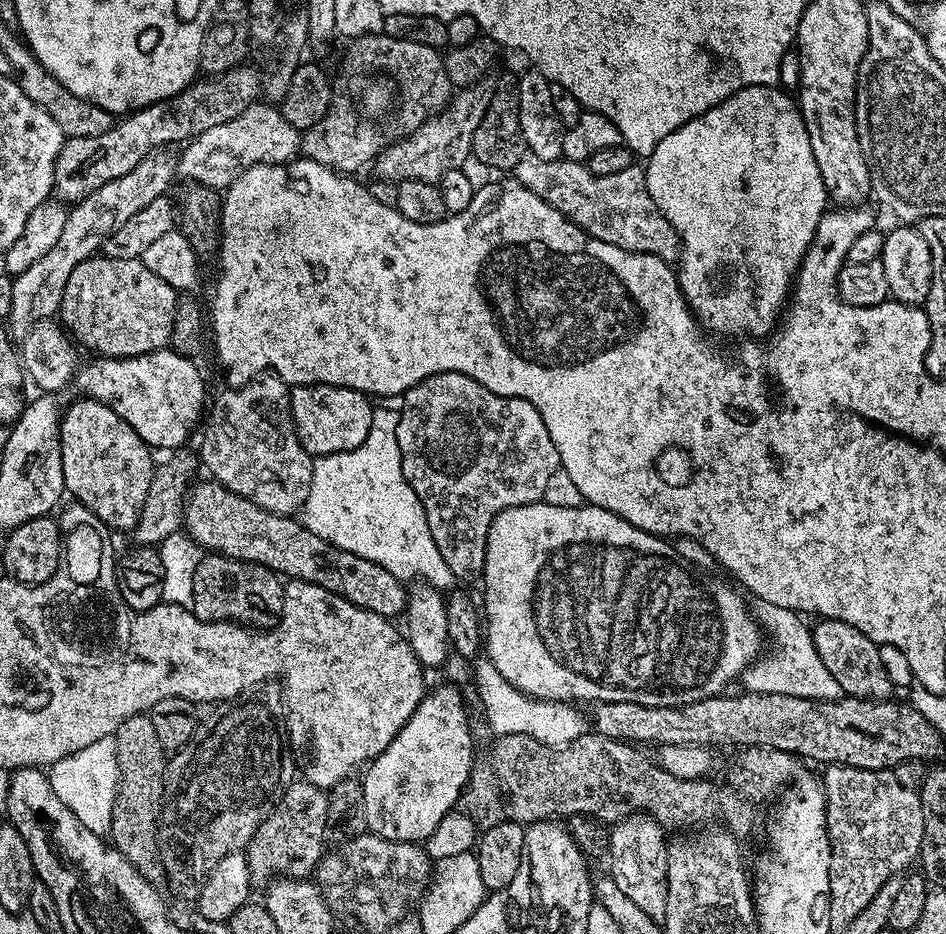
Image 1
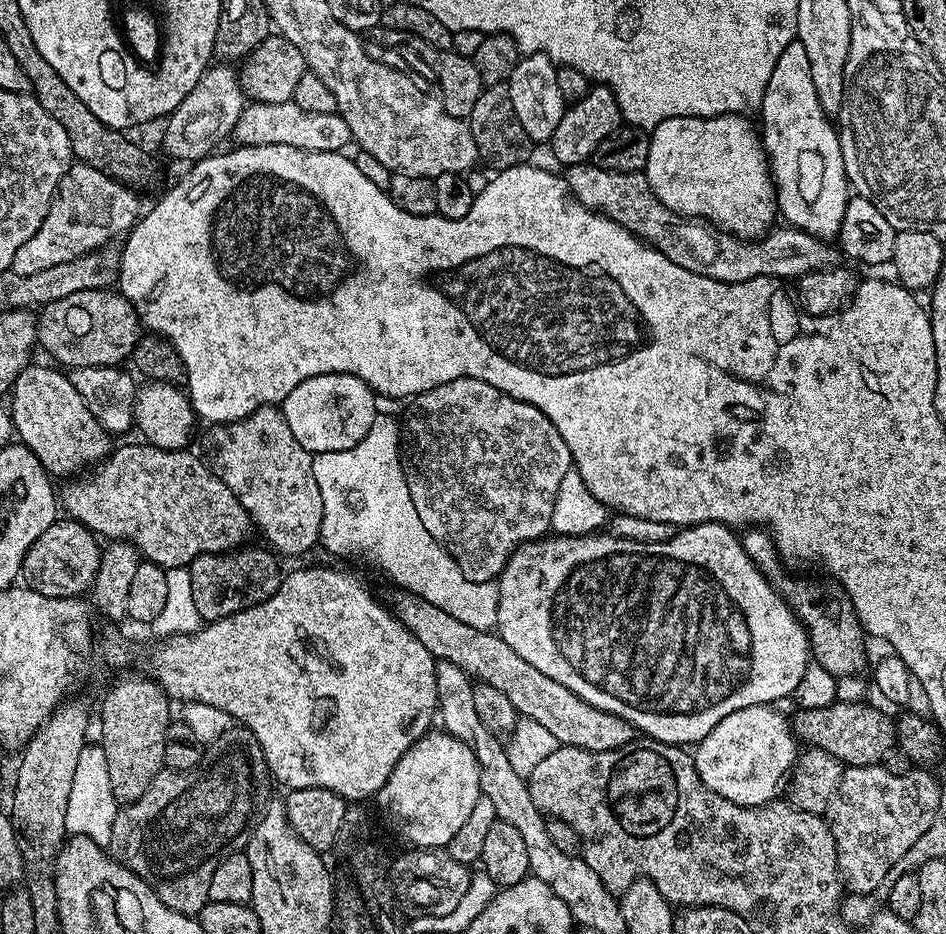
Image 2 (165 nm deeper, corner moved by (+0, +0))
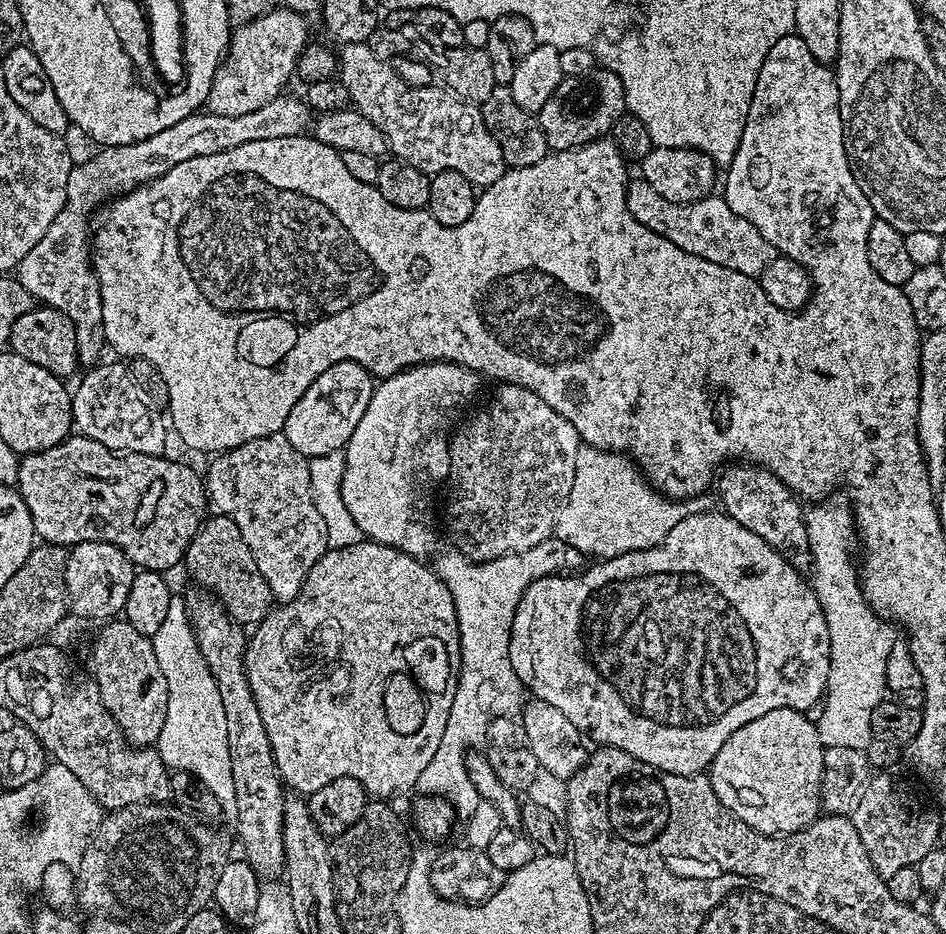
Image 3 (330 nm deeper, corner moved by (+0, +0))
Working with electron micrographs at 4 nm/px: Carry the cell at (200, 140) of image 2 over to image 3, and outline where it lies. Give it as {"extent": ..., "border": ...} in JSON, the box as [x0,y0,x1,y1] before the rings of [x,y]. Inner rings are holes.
{"extent":[207,6,309,116],"border":[[[277,6],[262,18],[254,18],[254,22],[235,25],[210,86],[207,111],[231,116],[250,114],[250,110],[258,110],[281,96],[288,79],[293,79],[304,45],[309,43],[308,23],[299,12]]]}

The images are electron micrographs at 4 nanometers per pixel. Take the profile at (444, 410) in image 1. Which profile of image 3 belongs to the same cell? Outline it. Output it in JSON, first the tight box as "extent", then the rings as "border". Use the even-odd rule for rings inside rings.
{"extent":[442,383,582,560],"border":[[[501,383],[500,388],[488,400],[485,408],[480,408],[473,414],[472,420],[468,420],[464,425],[461,423],[455,429],[454,435],[450,440],[450,451],[452,453],[452,465],[448,468],[448,497],[442,500],[442,524],[448,527],[448,532],[452,535],[455,551],[461,552],[467,560],[493,560],[502,558],[506,554],[518,554],[519,552],[530,550],[532,546],[538,546],[543,540],[549,539],[556,531],[556,519],[560,513],[560,507],[568,500],[570,486],[574,486],[574,466],[578,458],[578,450],[582,446],[582,441],[574,426],[558,410],[546,406],[538,394],[526,390],[517,384]]]}

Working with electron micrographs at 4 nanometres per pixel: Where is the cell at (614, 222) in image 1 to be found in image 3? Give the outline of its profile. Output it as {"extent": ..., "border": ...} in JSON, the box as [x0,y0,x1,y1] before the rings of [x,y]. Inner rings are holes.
{"extent":[628,178,774,277],"border":[[[636,178],[628,186],[628,209],[634,218],[638,218],[638,222],[642,222],[642,226],[646,226],[646,230],[654,230],[654,234],[674,242],[678,250],[686,250],[686,254],[706,258],[706,262],[714,262],[718,266],[738,270],[738,274],[759,277],[760,272],[766,270],[766,266],[772,261],[774,250],[770,242],[766,242],[766,238],[762,238],[762,234],[758,234],[758,230],[750,226],[750,222],[746,222],[746,218],[738,218],[738,214],[730,210],[723,195],[709,194],[702,200],[695,200],[693,204],[675,204],[670,202],[670,198],[662,198],[662,194],[658,194],[658,190],[650,186],[650,182]]]}

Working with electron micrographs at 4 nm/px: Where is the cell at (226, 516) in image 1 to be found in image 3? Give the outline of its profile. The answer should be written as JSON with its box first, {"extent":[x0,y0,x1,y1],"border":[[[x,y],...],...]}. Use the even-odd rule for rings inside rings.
{"extent":[15,434,210,574],"border":[[[72,434],[58,446],[50,446],[50,450],[27,453],[20,460],[20,468],[16,472],[15,487],[18,489],[21,498],[26,502],[26,508],[30,510],[30,518],[34,522],[37,537],[45,545],[71,546],[91,540],[101,540],[107,544],[118,546],[118,550],[122,550],[122,554],[126,554],[126,558],[137,569],[164,574],[167,573],[167,568],[172,568],[175,564],[179,565],[183,561],[194,534],[198,534],[198,530],[210,515],[208,489],[201,473],[199,476],[190,465],[179,464],[178,461],[167,460],[166,457],[167,455],[164,454],[151,456],[150,454],[134,454],[133,452],[112,452],[106,446],[102,446],[102,442],[94,442],[94,438]]]}

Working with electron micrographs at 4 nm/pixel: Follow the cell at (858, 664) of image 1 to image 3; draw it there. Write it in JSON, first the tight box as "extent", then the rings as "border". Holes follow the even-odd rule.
{"extent":[718,462,809,570],"border":[[[732,462],[719,473],[718,484],[719,480],[723,511],[734,518],[738,526],[746,526],[746,530],[758,534],[762,542],[769,544],[795,568],[804,570],[809,567],[808,526],[802,517],[802,508],[800,512],[801,501],[777,476],[759,464]]]}

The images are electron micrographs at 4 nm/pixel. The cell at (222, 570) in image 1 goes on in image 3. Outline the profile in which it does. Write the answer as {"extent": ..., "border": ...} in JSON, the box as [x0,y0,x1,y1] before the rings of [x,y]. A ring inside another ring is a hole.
{"extent":[182,515,274,626],"border":[[[209,515],[204,525],[198,530],[198,534],[194,534],[182,564],[183,567],[188,567],[189,574],[197,580],[195,583],[203,591],[215,596],[229,616],[240,626],[259,624],[273,607],[274,597],[270,586],[266,586],[266,578],[262,578],[262,570],[258,570],[258,562],[254,562],[254,554],[250,550],[250,546],[246,546],[246,542],[242,538],[242,530],[238,530],[238,526],[234,526],[234,522],[226,515]]]}

